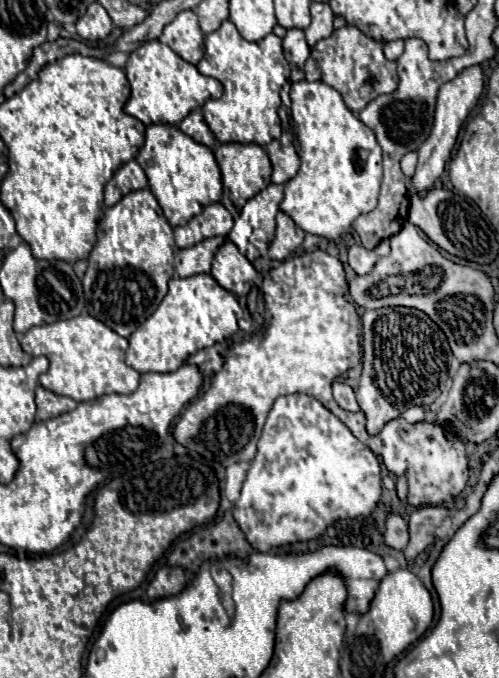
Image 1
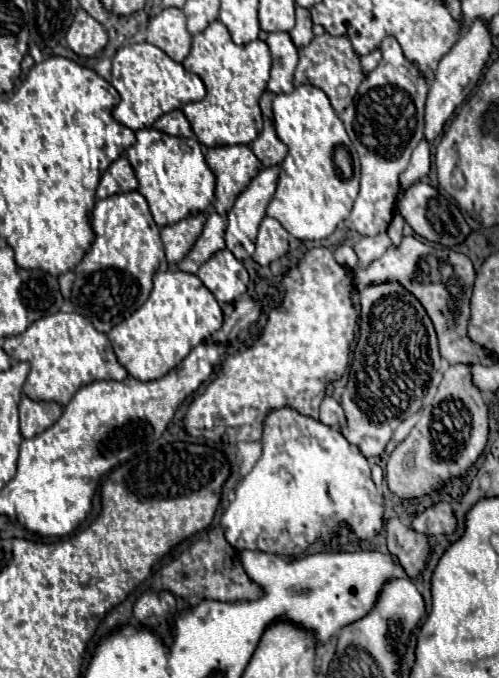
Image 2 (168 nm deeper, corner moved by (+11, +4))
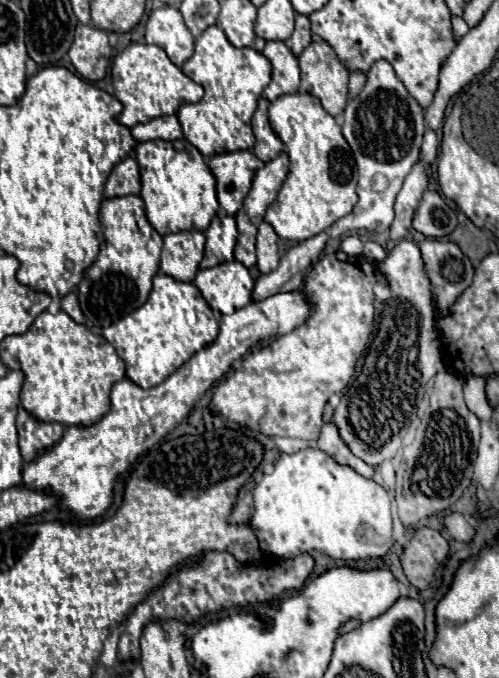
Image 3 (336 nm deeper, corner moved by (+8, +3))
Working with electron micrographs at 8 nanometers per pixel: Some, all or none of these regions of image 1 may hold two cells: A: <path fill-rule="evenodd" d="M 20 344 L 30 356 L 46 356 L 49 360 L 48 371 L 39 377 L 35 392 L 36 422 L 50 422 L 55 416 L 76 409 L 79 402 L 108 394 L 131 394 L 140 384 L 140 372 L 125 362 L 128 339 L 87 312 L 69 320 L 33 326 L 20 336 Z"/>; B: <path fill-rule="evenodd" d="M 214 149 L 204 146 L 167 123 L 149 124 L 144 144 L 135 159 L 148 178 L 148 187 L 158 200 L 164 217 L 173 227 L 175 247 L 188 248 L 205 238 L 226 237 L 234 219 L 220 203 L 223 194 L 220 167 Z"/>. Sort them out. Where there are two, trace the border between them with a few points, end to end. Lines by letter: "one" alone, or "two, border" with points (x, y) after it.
A: two, border (39, 385), (41, 384), (55, 393), (72, 397), (77, 402)
B: two, border (219, 201), (208, 203), (185, 223), (173, 227)

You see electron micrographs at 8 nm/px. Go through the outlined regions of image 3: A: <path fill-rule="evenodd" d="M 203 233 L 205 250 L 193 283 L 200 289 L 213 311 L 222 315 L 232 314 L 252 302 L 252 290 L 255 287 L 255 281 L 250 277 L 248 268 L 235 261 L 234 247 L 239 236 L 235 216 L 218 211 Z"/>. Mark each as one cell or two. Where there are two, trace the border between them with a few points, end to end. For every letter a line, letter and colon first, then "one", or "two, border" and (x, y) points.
A: two, border (234, 260), (219, 262), (213, 266), (199, 269)

